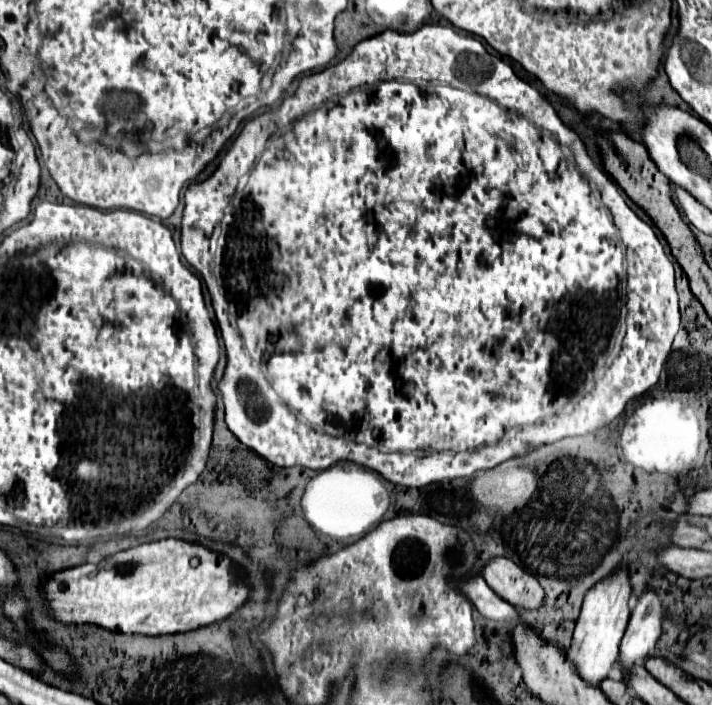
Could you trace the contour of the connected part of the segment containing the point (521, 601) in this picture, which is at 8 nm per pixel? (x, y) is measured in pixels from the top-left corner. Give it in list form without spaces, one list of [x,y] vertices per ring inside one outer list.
[[[507,557],[489,559],[483,567],[483,579],[511,605],[535,609],[543,601],[543,587],[539,581]]]

